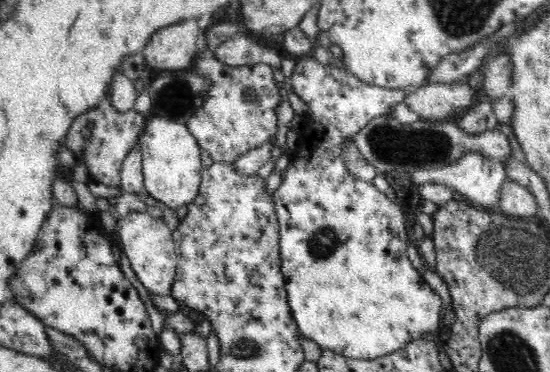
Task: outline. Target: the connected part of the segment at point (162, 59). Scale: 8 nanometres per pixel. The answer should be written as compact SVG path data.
M186 20L152 34L143 50L145 64L166 71L186 70L196 58L203 40L196 20Z

